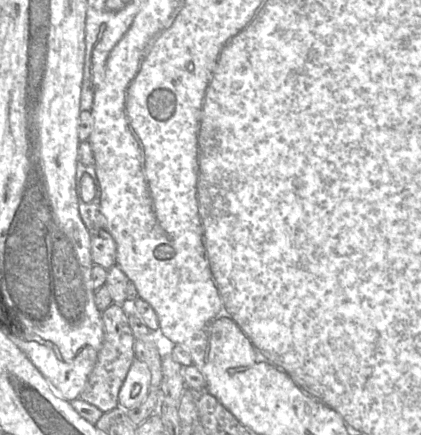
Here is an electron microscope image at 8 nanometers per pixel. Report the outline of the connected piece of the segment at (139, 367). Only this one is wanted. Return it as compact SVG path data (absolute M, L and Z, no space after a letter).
M135 358L118 393L119 406L132 408L145 400L151 390L151 373L148 366Z

